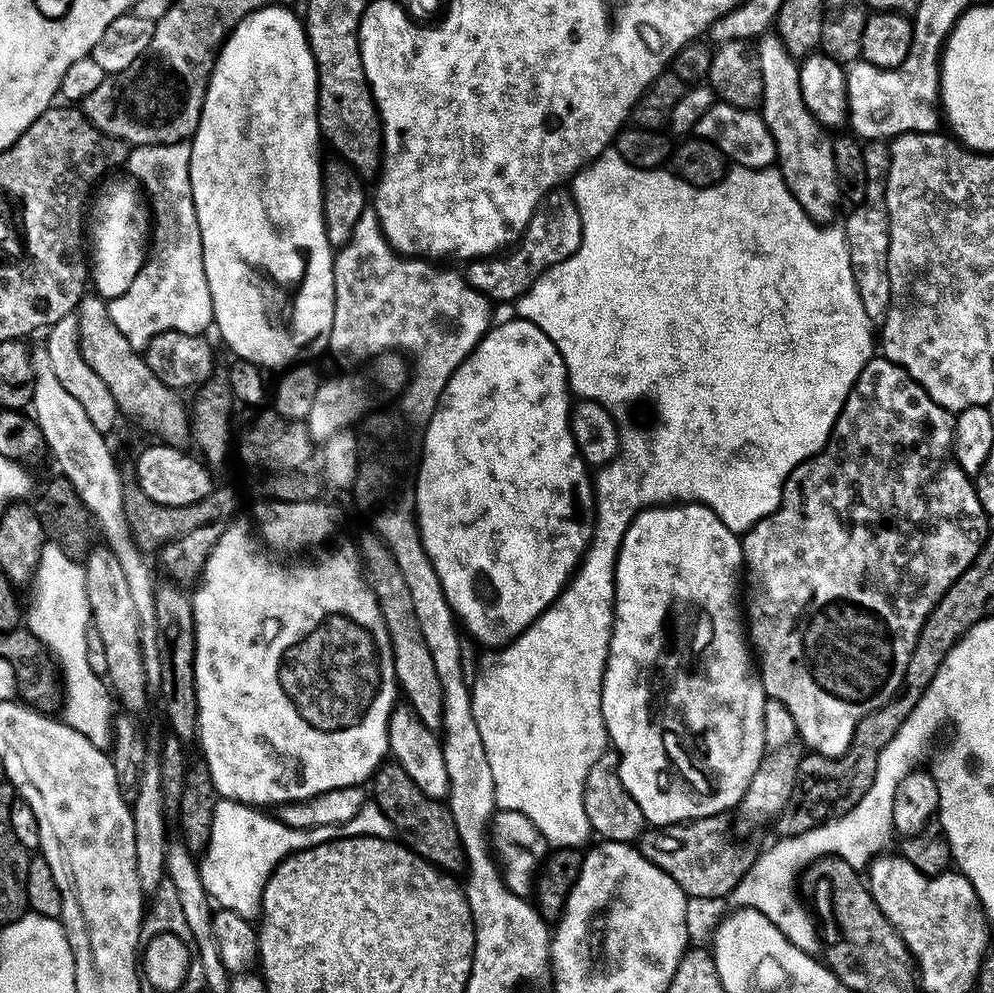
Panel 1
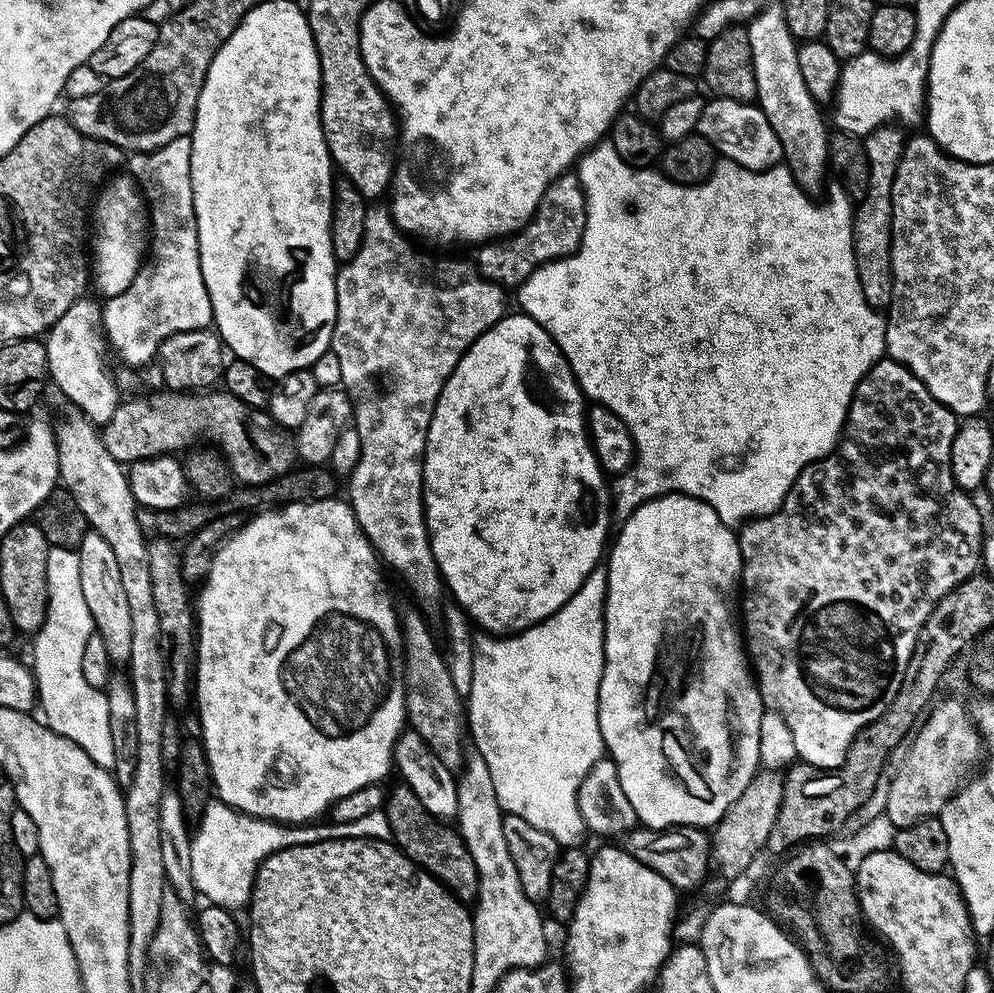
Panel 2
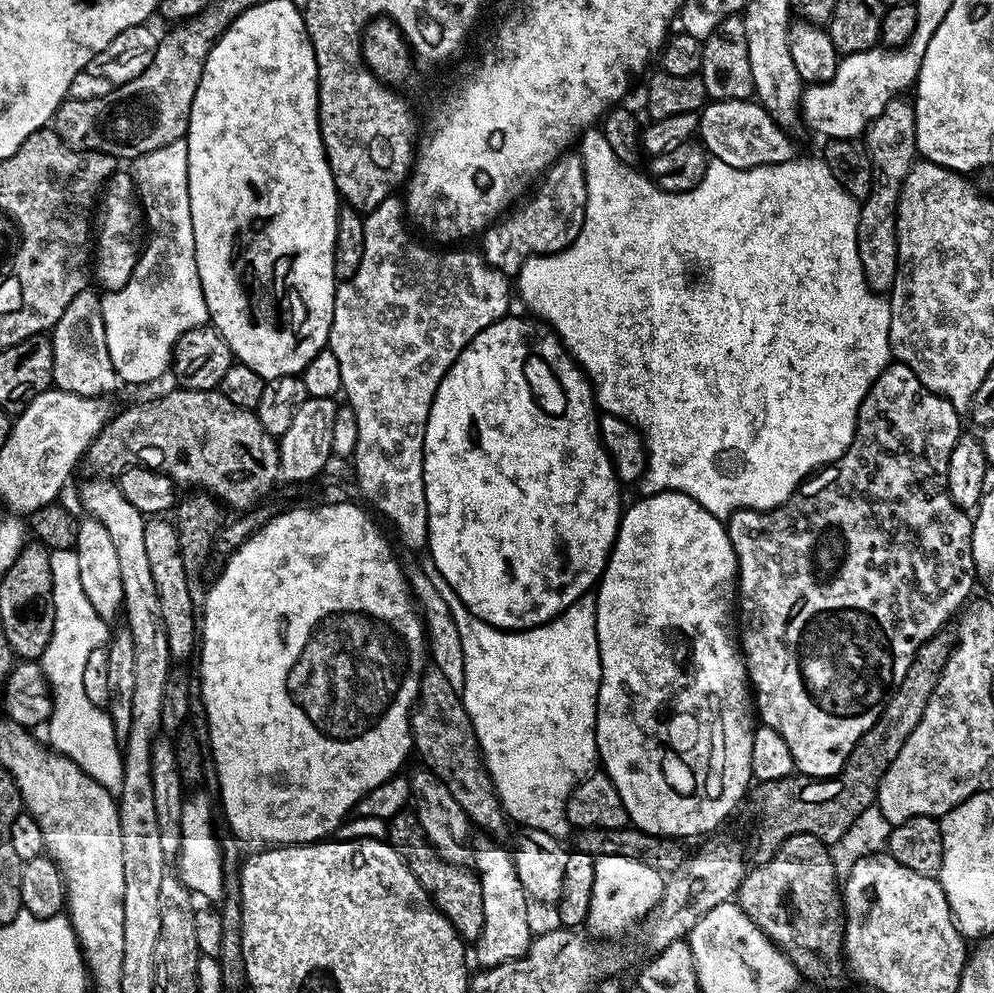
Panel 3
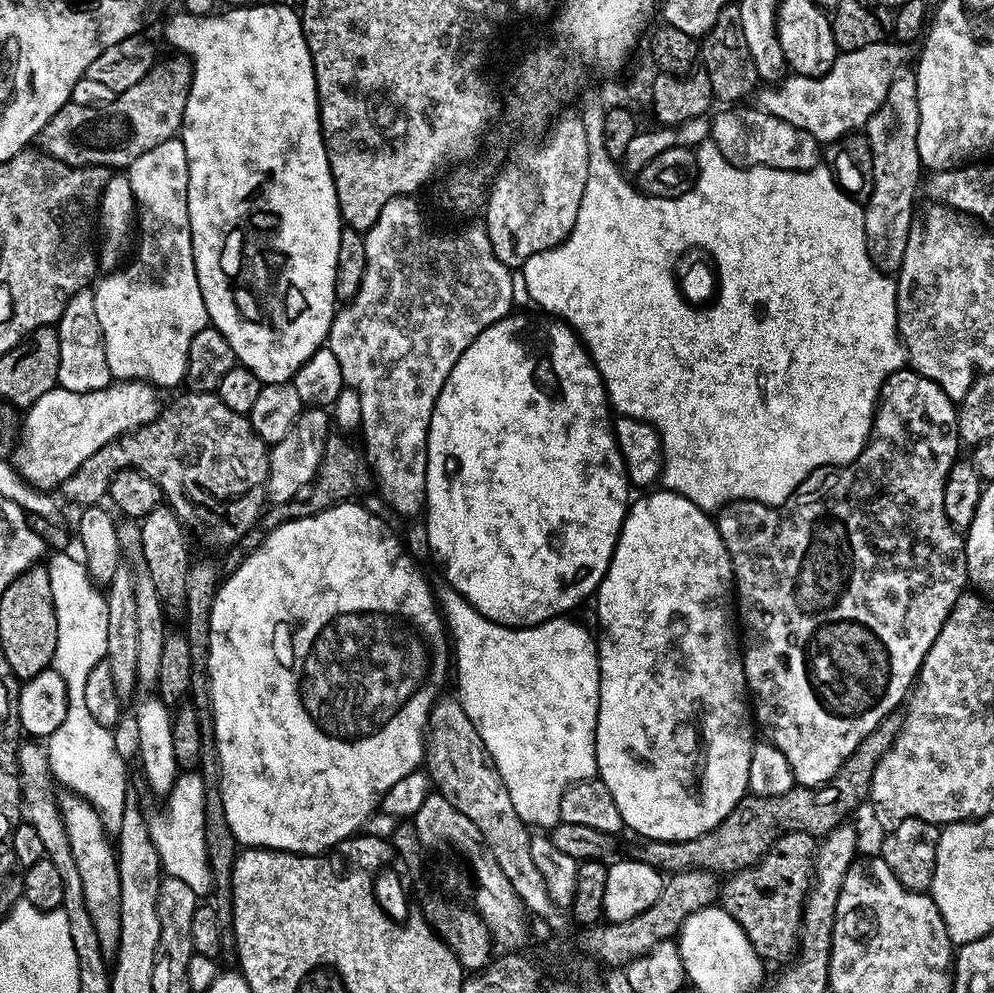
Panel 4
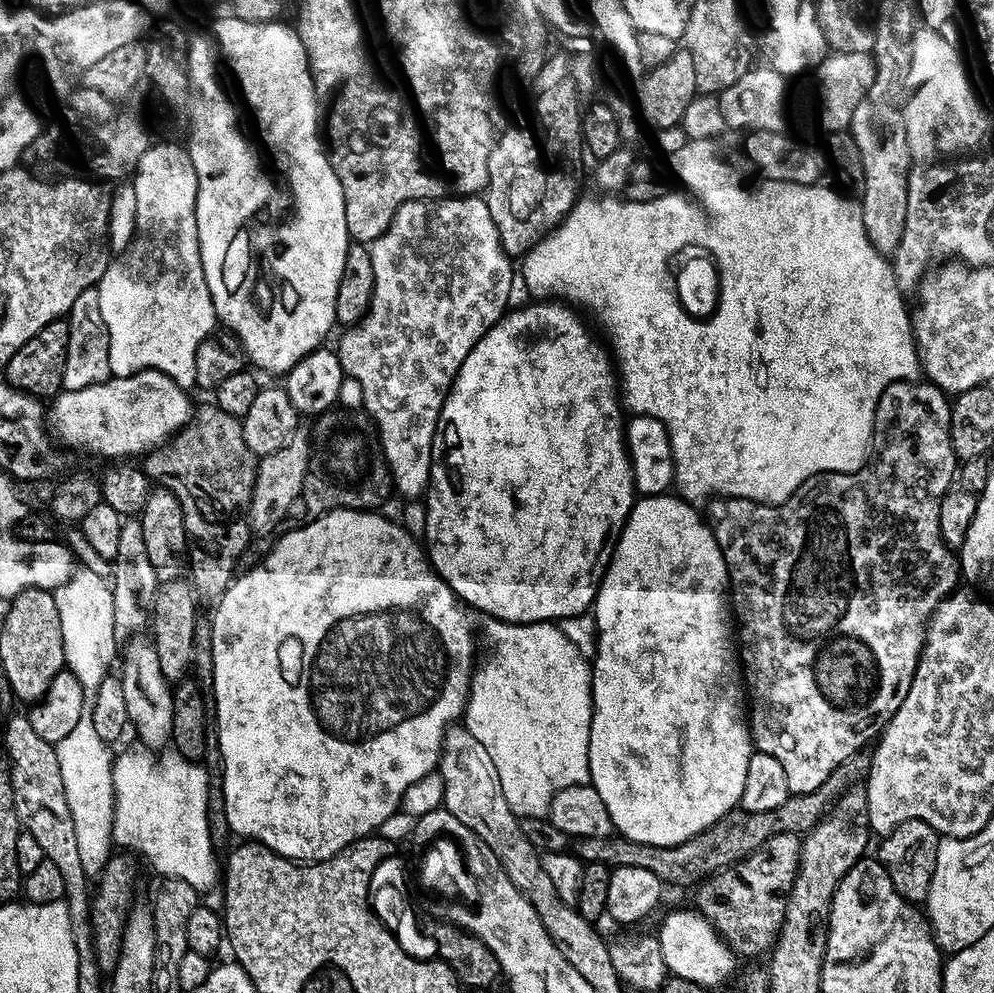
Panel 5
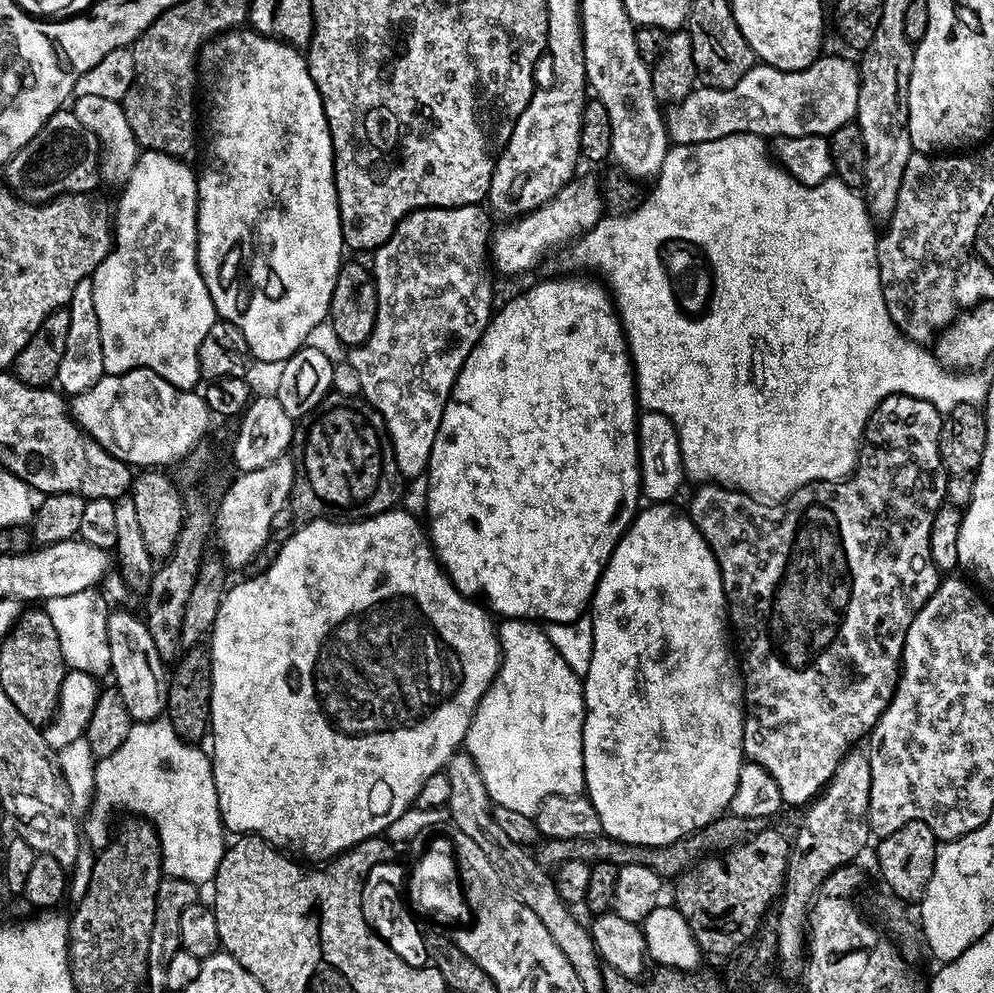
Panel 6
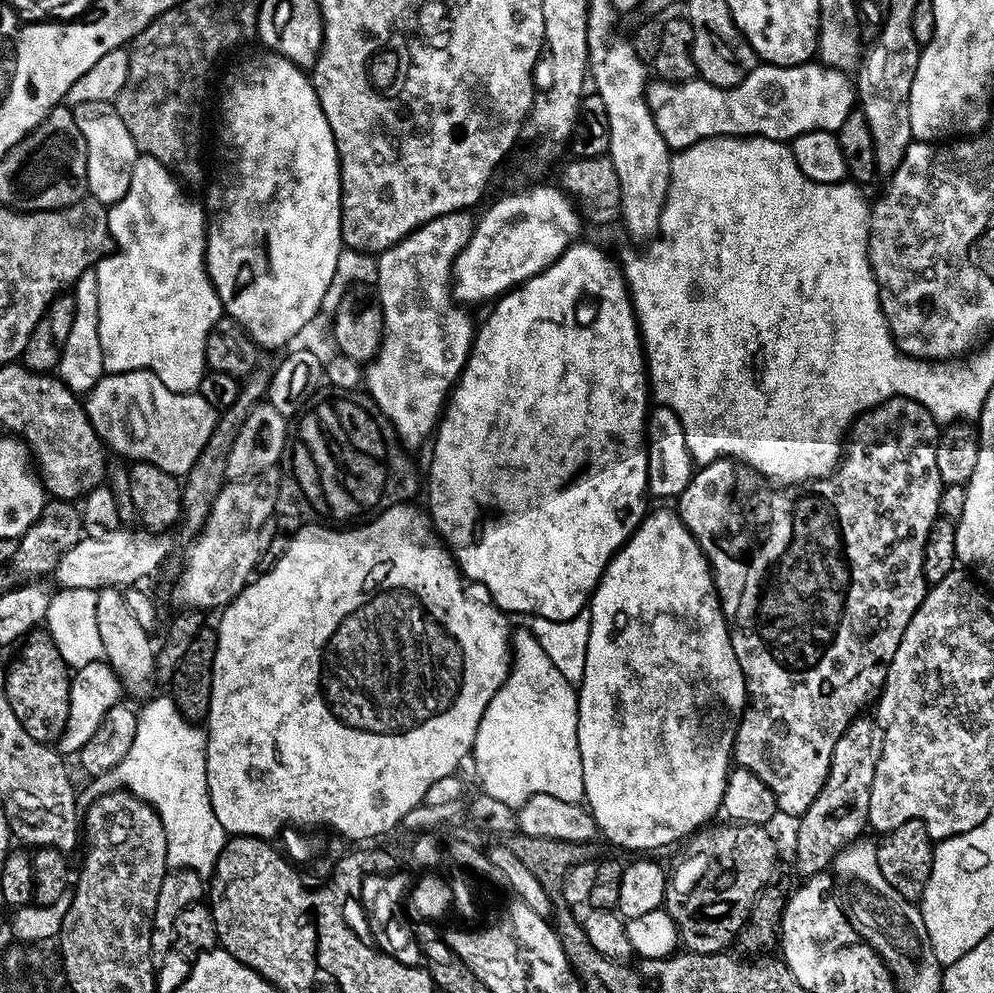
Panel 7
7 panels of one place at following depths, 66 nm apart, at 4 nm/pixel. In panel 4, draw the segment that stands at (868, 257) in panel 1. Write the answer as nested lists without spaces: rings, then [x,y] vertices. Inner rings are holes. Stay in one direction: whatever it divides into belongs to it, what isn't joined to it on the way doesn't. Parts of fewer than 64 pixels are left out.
[[[901,70],[892,79],[890,90],[880,108],[872,115],[866,125],[868,145],[874,158],[874,178],[872,179],[872,193],[863,205],[864,229],[866,230],[866,250],[880,272],[889,274],[899,273],[902,258],[906,254],[908,238],[914,231],[912,225],[912,211],[916,208],[916,187],[921,187],[922,165],[918,158],[918,90],[916,77],[911,71]]]

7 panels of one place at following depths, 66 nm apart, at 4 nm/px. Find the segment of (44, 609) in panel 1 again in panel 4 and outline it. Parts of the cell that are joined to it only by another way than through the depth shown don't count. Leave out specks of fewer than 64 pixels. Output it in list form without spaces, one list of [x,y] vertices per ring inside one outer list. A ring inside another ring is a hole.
[[[63,550],[55,553],[56,558],[47,561],[46,567],[50,574],[50,590],[54,594],[54,610],[58,618],[58,646],[54,650],[52,667],[58,674],[62,674],[62,682],[66,682],[68,705],[66,718],[62,718],[62,726],[54,730],[54,734],[47,737],[46,751],[51,775],[65,784],[69,793],[75,794],[88,801],[100,815],[100,821],[105,829],[118,830],[122,826],[122,814],[128,800],[128,772],[124,769],[124,760],[116,749],[113,729],[102,726],[90,714],[86,707],[86,678],[90,678],[90,670],[94,666],[105,663],[107,654],[107,602],[103,591],[94,583],[85,565],[68,558]]]

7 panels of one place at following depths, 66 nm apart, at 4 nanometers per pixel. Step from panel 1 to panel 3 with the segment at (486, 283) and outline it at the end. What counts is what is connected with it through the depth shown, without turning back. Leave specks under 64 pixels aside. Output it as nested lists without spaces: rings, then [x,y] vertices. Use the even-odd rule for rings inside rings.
[[[565,154],[553,162],[552,167],[535,185],[536,196],[530,197],[517,212],[509,211],[484,229],[484,261],[503,276],[519,276],[522,266],[531,256],[549,256],[561,252],[578,238],[584,225],[588,195],[584,177],[584,157],[580,154],[571,155]]]

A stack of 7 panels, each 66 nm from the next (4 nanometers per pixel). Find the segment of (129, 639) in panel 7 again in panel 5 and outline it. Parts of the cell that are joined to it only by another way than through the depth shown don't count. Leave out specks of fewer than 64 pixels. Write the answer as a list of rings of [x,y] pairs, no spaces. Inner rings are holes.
[[[136,636],[125,643],[121,662],[120,681],[129,725],[138,734],[143,747],[150,750],[163,749],[173,728],[173,698],[171,687],[159,669],[157,652],[149,639]]]

